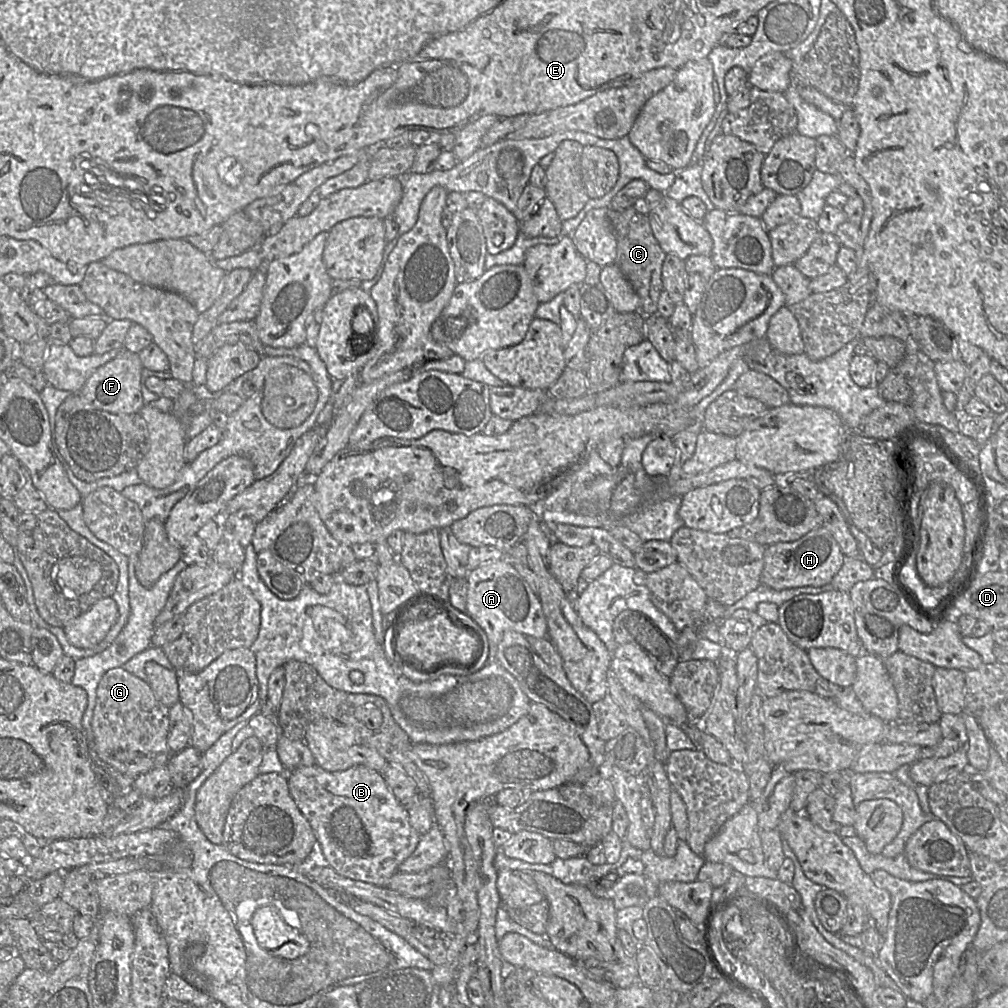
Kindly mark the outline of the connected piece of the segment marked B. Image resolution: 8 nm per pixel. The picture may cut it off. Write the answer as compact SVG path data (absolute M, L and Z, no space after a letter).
M313 765L291 771L288 784L293 800L315 833L327 866L346 879L388 888L390 879L415 851L422 835L411 826L406 807L389 789L382 774L365 766L329 772Z

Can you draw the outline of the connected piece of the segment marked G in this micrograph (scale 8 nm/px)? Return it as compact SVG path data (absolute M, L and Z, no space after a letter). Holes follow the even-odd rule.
M123 667L108 670L100 680L92 729L100 760L131 779L167 765L172 755L167 745L169 708L156 698L147 682ZM119 750L135 751L138 756L132 761L122 762L115 757Z

